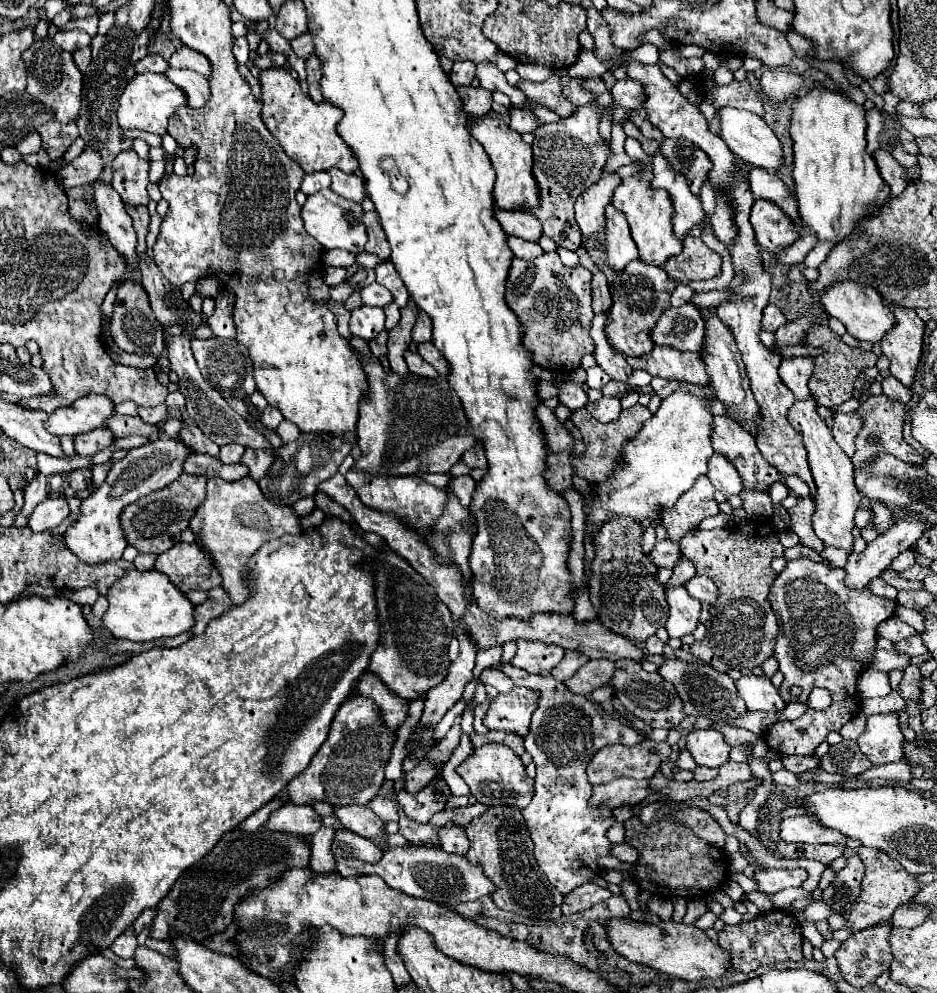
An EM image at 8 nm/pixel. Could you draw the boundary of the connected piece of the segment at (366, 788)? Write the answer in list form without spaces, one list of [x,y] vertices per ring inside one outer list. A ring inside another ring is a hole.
[[[352,695],[340,705],[332,719],[328,739],[312,757],[310,765],[304,769],[304,773],[296,775],[296,779],[286,785],[290,801],[296,805],[314,801],[334,801],[336,805],[366,805],[378,793],[384,781],[384,767],[392,755],[394,737],[394,731],[384,725],[378,705],[374,705],[374,701],[368,697]]]

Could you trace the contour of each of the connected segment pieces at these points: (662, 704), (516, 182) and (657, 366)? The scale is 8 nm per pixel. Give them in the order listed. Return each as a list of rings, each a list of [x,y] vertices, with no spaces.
[[[616,661],[616,669],[610,683],[616,689],[616,697],[622,701],[622,705],[650,727],[674,729],[684,719],[684,713],[680,711],[680,697],[676,697],[676,689],[672,689],[672,685],[668,685],[658,673],[646,673],[642,665],[636,661]]]
[[[482,117],[470,125],[470,135],[484,147],[488,153],[492,167],[496,171],[496,185],[494,185],[494,201],[498,209],[520,209],[522,205],[536,205],[536,181],[532,181],[532,149],[528,143],[522,141],[520,133],[510,129],[498,117]]]
[[[654,345],[650,353],[642,357],[626,357],[632,369],[644,369],[652,377],[680,379],[690,383],[708,385],[708,375],[704,373],[704,363],[698,353],[680,351],[672,347]]]

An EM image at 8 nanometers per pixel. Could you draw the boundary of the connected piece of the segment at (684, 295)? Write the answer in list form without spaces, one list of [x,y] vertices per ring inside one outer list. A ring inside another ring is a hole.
[[[680,283],[680,285],[674,289],[672,297],[670,297],[670,305],[672,305],[672,307],[680,307],[680,305],[688,303],[688,297],[690,297],[692,293],[694,293],[694,291],[692,291],[688,285]]]

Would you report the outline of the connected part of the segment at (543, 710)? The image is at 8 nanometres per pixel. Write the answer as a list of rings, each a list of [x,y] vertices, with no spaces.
[[[502,665],[500,671],[504,671],[514,685],[538,691],[538,709],[532,713],[530,731],[528,737],[524,737],[526,751],[536,765],[536,793],[530,805],[522,809],[522,815],[530,829],[540,869],[560,893],[570,893],[590,877],[598,875],[600,869],[596,859],[608,855],[612,843],[608,841],[606,831],[616,823],[612,811],[588,805],[592,785],[586,779],[586,765],[606,745],[636,745],[644,737],[616,715],[608,713],[602,705],[592,703],[584,695],[574,695],[554,677],[524,673],[514,665]]]

